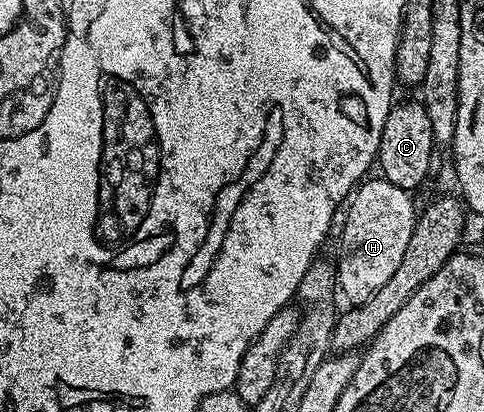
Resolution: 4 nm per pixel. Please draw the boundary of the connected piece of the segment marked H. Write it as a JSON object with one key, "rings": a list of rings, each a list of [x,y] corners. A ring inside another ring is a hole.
{"rings":[[[367,178],[356,187],[349,203],[346,205],[347,221],[343,224],[343,253],[337,260],[337,288],[352,305],[358,306],[397,271],[401,266],[401,257],[409,246],[409,238],[413,238],[417,204],[411,201],[412,193],[401,186],[393,186],[393,182],[382,178]]]}

